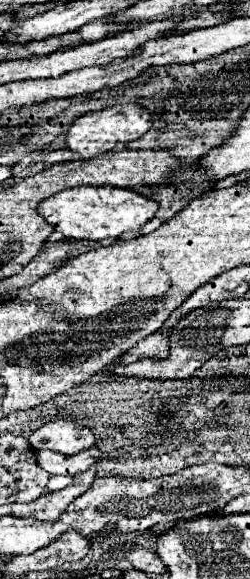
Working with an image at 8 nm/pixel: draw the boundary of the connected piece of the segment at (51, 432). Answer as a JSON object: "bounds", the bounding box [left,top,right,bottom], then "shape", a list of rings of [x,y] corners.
{"bounds":[27,419,95,455],"shape":[[[64,419],[45,423],[33,431],[27,441],[33,449],[49,449],[63,455],[73,455],[95,445],[95,437],[87,427],[79,427]]]}

